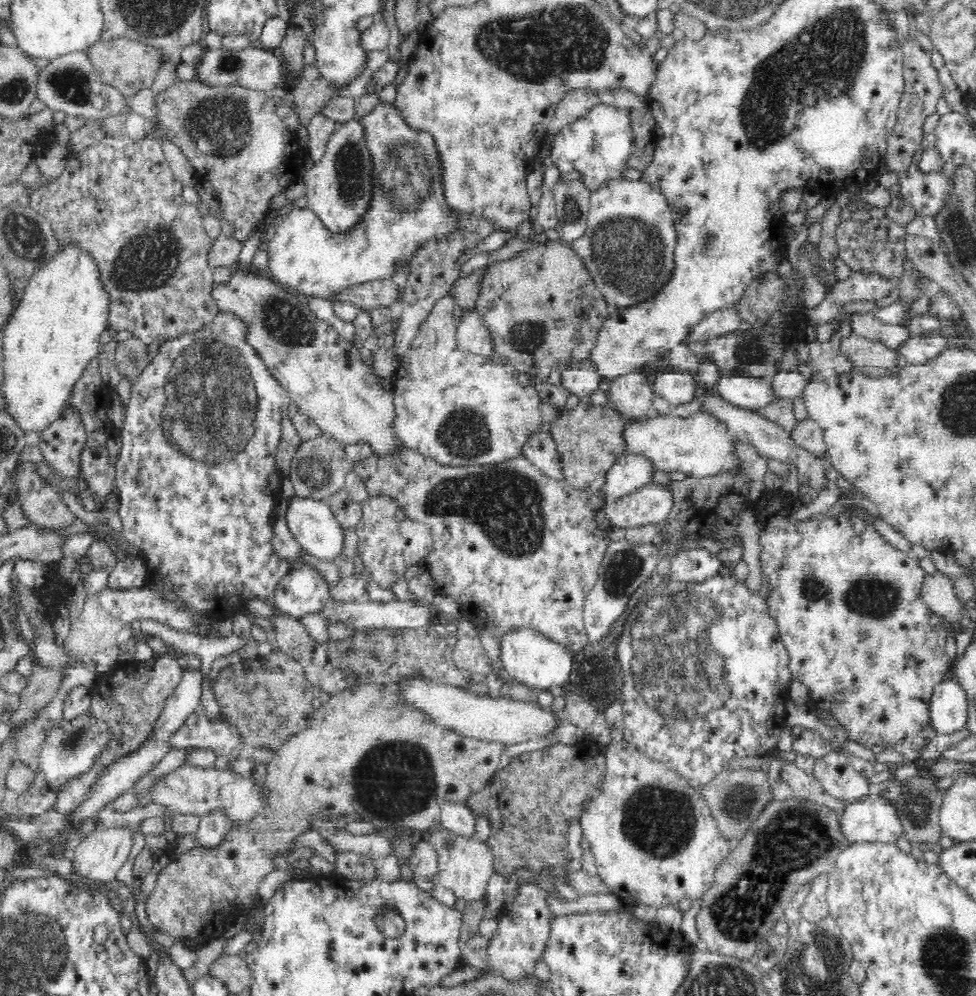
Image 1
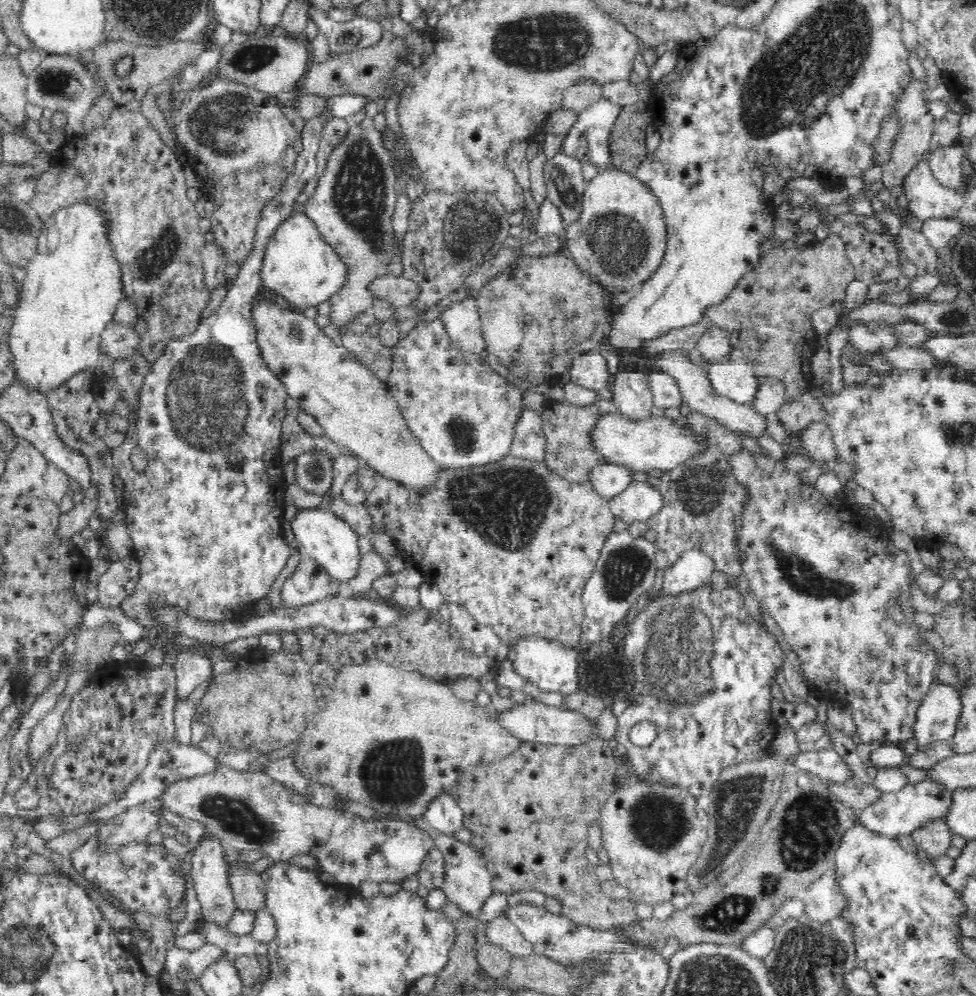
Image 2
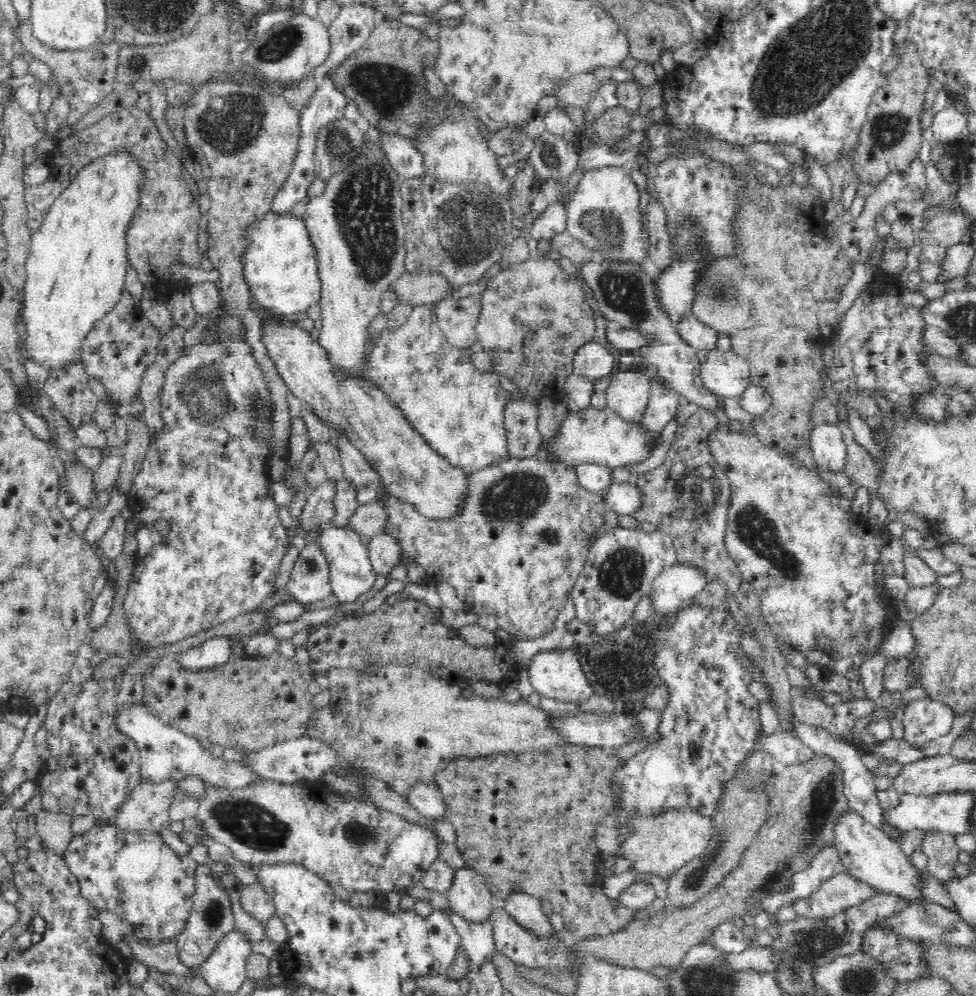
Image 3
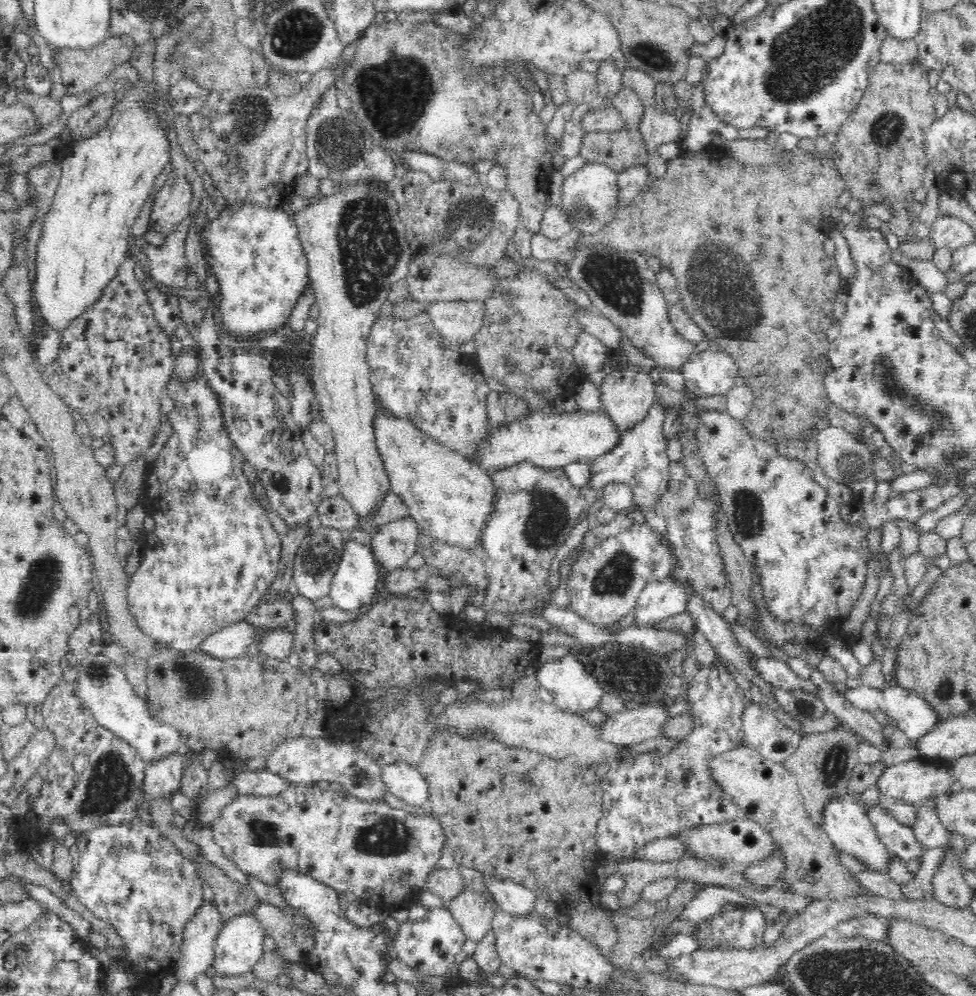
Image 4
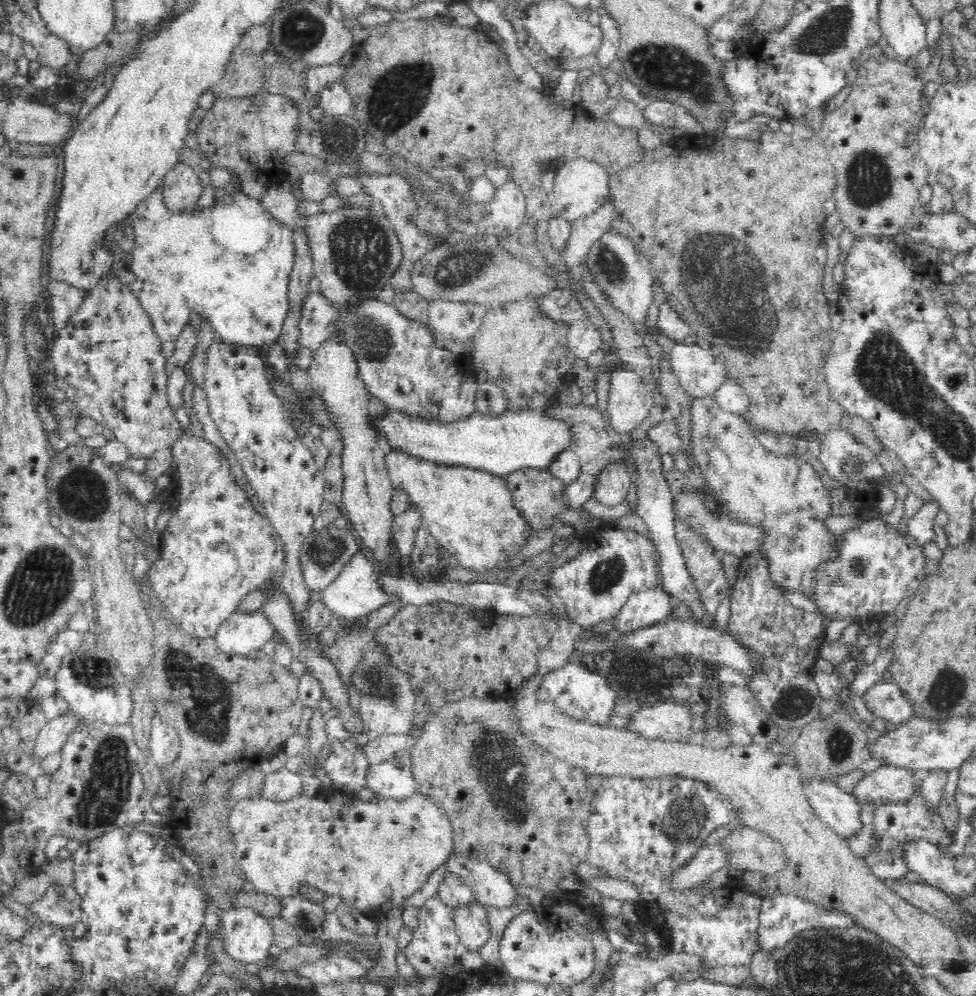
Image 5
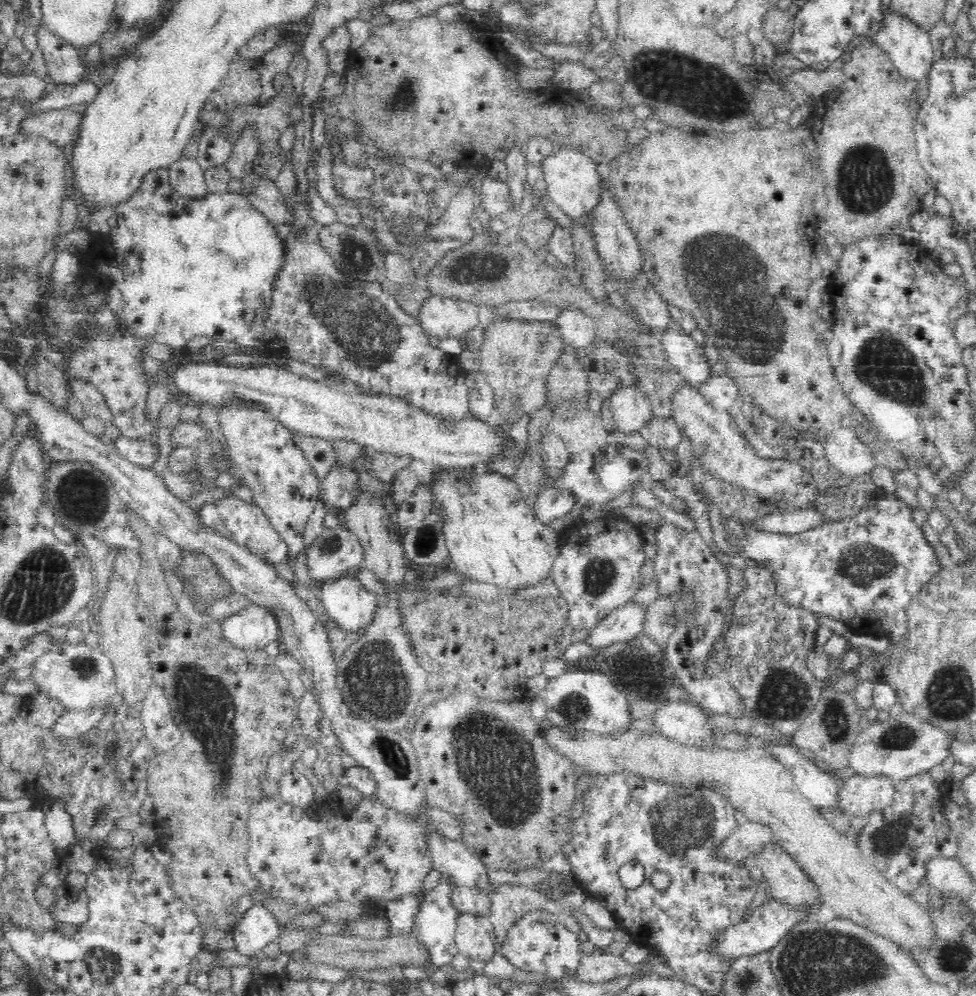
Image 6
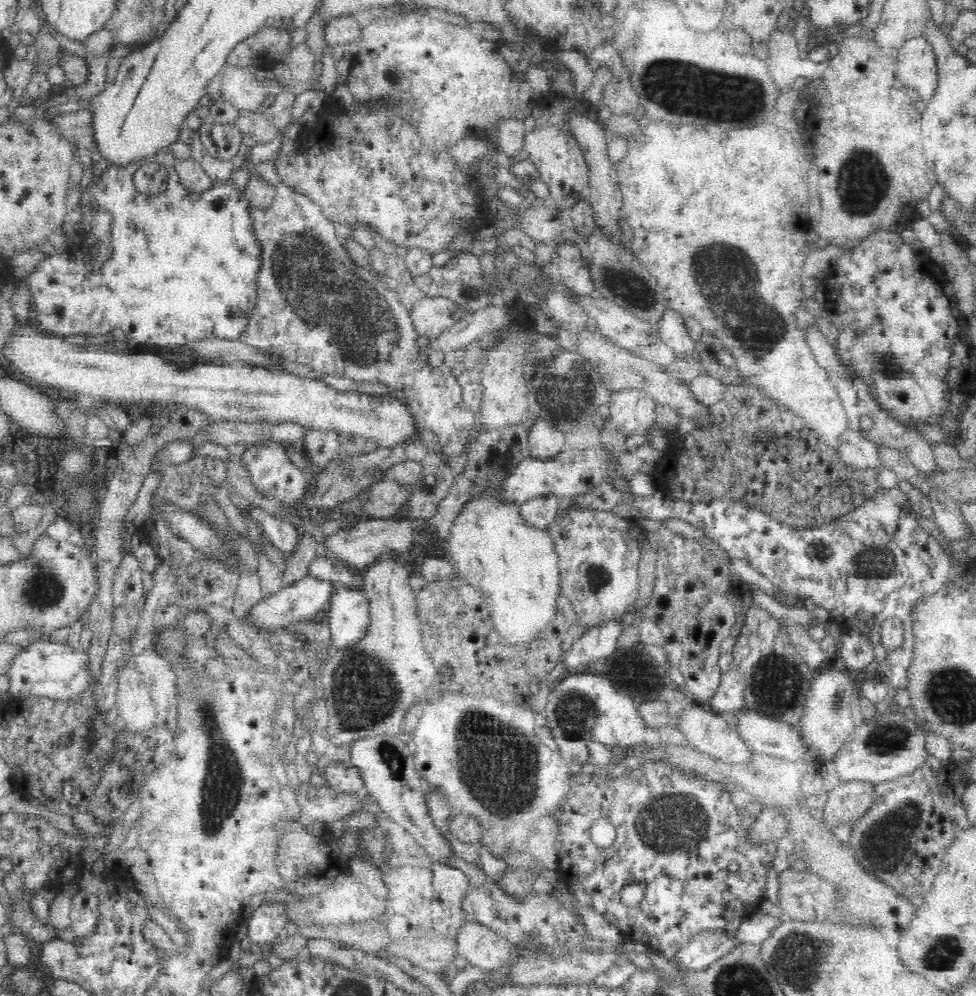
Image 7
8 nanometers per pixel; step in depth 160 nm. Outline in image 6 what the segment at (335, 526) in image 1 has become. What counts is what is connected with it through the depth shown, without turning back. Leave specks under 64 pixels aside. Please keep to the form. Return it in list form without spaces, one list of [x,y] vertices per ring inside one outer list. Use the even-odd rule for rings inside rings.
[[[354,572],[323,582],[319,598],[330,623],[345,632],[362,634],[372,622],[377,595],[366,590]]]

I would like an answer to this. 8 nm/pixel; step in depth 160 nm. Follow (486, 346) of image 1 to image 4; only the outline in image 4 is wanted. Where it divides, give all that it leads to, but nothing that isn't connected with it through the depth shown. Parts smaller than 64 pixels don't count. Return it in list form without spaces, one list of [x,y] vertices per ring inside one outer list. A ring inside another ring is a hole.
[[[440,301],[427,306],[428,317],[432,320],[432,325],[437,334],[448,338],[448,340],[458,340],[466,342],[472,340],[480,331],[485,316],[485,304],[482,301]]]

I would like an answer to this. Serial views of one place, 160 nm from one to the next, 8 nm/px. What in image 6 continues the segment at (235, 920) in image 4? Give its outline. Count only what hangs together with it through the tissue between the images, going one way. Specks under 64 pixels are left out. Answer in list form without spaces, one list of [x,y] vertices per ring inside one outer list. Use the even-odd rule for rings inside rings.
[[[252,906],[246,916],[240,920],[238,928],[234,930],[236,950],[242,955],[272,952],[280,936],[280,927],[276,916],[264,906]],[[242,924],[250,924],[250,939],[242,939]]]

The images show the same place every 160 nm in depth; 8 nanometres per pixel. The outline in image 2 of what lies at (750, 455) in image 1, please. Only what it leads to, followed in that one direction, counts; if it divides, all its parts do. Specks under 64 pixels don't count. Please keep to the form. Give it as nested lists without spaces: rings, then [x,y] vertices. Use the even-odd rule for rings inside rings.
[[[690,411],[680,420],[684,428],[700,439],[703,451],[688,457],[681,465],[665,470],[663,477],[648,477],[662,495],[663,507],[650,515],[645,522],[656,531],[656,564],[661,569],[674,564],[688,549],[698,549],[713,560],[714,570],[726,573],[727,577],[738,577],[743,573],[736,560],[734,531],[739,527],[744,500],[744,490],[732,476],[727,455],[742,446],[734,431],[698,411]]]

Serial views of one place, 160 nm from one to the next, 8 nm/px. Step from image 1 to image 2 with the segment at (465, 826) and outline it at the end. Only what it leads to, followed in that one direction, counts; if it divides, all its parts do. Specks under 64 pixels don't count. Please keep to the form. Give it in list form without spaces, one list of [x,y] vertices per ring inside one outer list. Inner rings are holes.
[[[440,794],[432,798],[426,815],[434,822],[434,827],[446,835],[453,836],[463,828],[464,814],[450,795]]]

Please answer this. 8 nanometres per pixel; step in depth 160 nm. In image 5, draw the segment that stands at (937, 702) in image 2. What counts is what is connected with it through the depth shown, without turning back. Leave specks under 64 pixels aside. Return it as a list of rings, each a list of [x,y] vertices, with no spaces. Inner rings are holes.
[[[880,681],[862,698],[868,710],[874,716],[884,719],[889,725],[908,720],[915,714],[908,699],[894,683]]]

